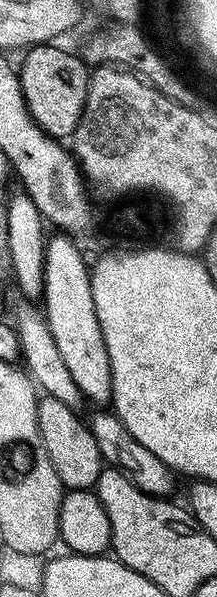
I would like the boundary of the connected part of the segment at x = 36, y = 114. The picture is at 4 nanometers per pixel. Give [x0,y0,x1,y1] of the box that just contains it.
[18,45,90,141]

